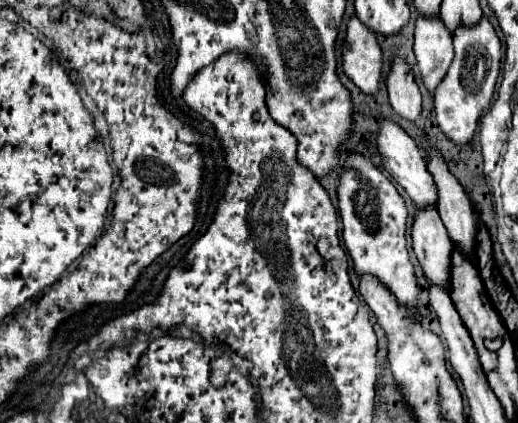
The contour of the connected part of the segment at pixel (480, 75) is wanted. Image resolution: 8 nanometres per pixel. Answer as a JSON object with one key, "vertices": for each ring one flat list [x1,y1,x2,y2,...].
{"vertices":[[482,16,474,26,462,26,454,32,454,60,436,88,434,102,442,132,456,144,468,144,474,130,478,128,482,110,488,106,494,94,494,84,500,70,500,38,486,16]]}

